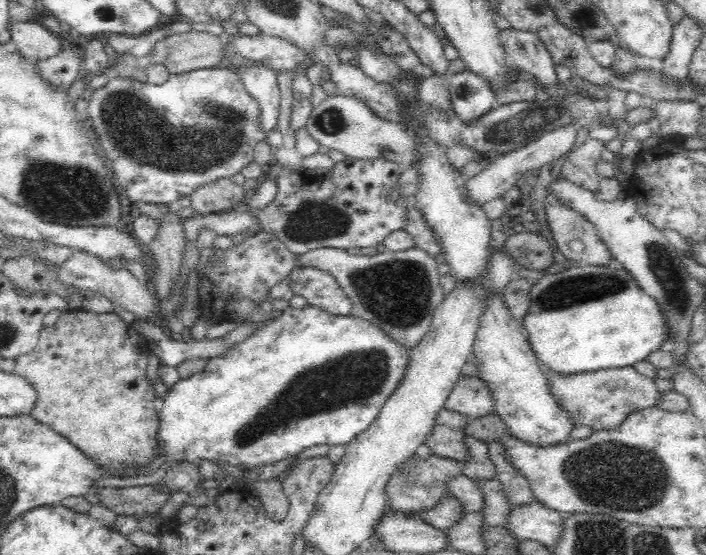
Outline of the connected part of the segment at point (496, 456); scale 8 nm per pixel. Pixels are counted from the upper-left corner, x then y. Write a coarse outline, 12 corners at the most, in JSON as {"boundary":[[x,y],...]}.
{"boundary":[[498,441],[486,443],[496,478],[515,506],[536,502],[528,479]]}

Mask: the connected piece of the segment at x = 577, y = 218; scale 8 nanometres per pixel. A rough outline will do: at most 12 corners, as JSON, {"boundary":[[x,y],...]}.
{"boundary":[[555,198],[546,202],[556,246],[579,264],[614,258],[596,227]]}

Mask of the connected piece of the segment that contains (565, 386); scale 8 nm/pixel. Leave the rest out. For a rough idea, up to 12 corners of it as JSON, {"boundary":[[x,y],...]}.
{"boundary":[[632,365],[570,376],[552,393],[578,427],[616,428],[654,407],[658,389]]}

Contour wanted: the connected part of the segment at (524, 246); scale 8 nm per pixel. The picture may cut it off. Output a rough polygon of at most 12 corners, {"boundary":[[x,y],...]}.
{"boundary":[[540,233],[513,234],[502,246],[520,268],[554,264],[554,249]]}

